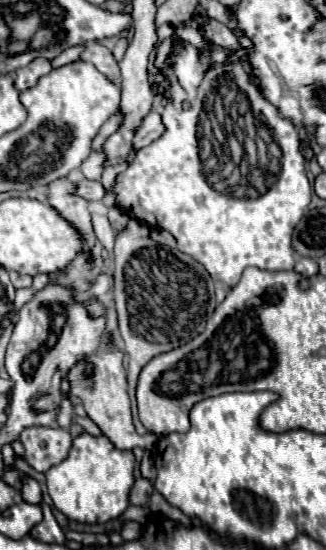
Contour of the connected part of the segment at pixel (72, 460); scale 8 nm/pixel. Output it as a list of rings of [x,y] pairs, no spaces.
[[[81,433],[73,439],[71,451],[59,465],[53,465],[47,477],[47,491],[53,505],[69,519],[79,523],[107,523],[119,517],[129,507],[129,491],[135,483],[133,477],[135,455],[133,451],[117,449],[105,435],[93,437]]]

